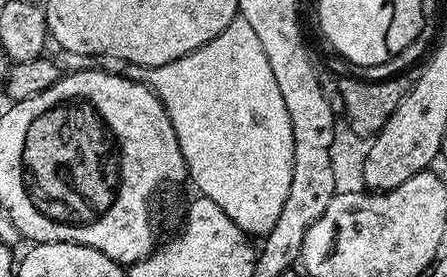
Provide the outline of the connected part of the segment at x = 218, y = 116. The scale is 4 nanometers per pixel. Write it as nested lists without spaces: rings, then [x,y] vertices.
[[[242,17],[235,18],[214,40],[202,44],[202,48],[190,50],[186,56],[174,60],[170,64],[151,67],[147,71],[146,84],[158,96],[160,103],[166,108],[170,116],[170,124],[174,124],[174,132],[178,136],[178,144],[182,148],[182,156],[188,165],[188,178],[197,186],[203,197],[214,200],[238,228],[242,228],[249,236],[263,236],[274,228],[278,215],[282,213],[282,204],[286,204],[286,192],[290,192],[290,176],[292,175],[292,161],[294,160],[294,140],[290,128],[290,116],[286,112],[286,104],[282,101],[282,92],[278,92],[278,84],[274,81],[274,72],[270,72],[270,63],[266,61],[266,52],[262,52],[262,44],[250,24]]]

